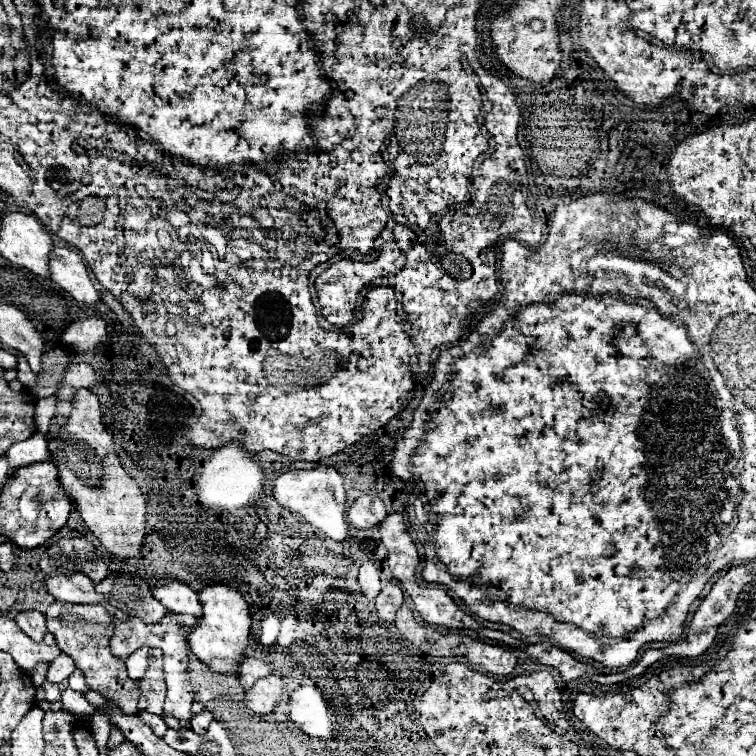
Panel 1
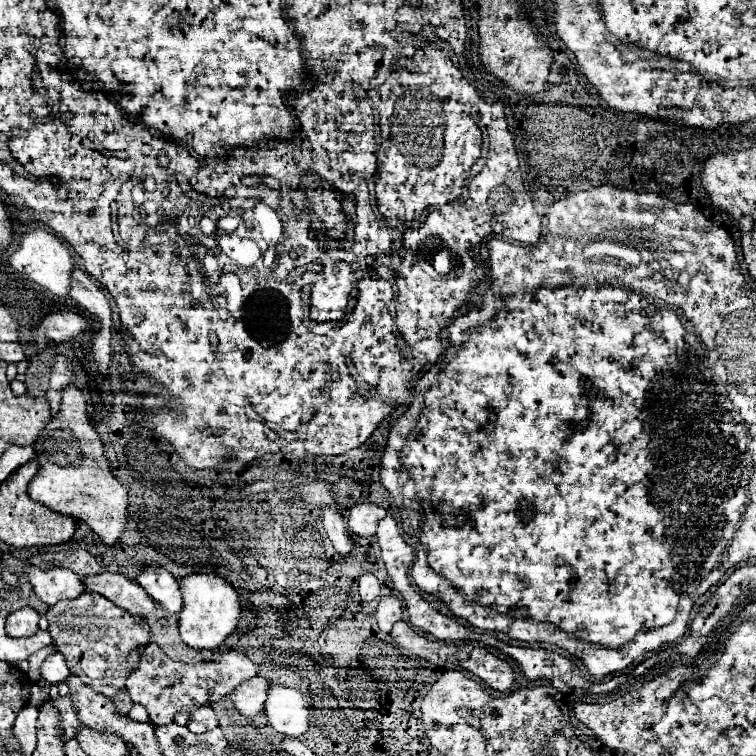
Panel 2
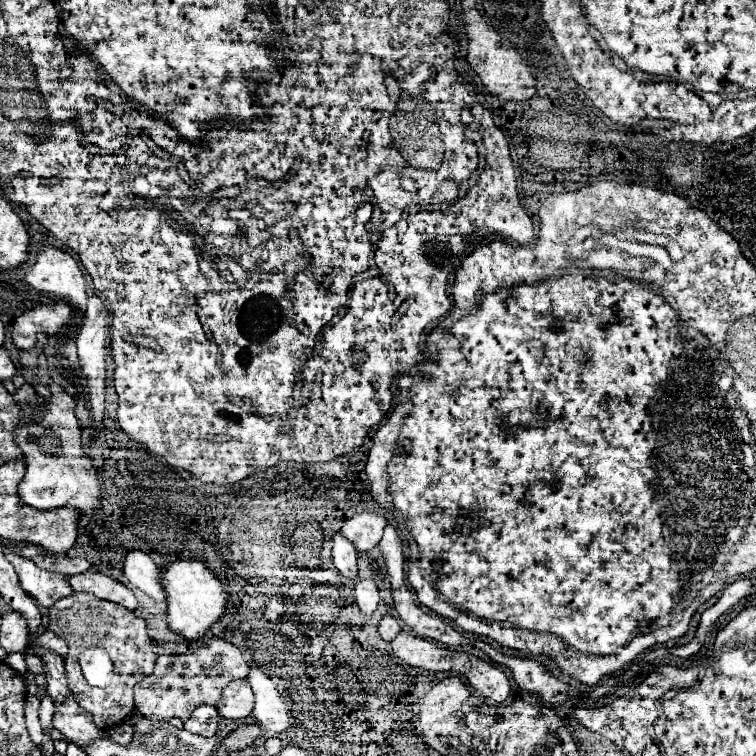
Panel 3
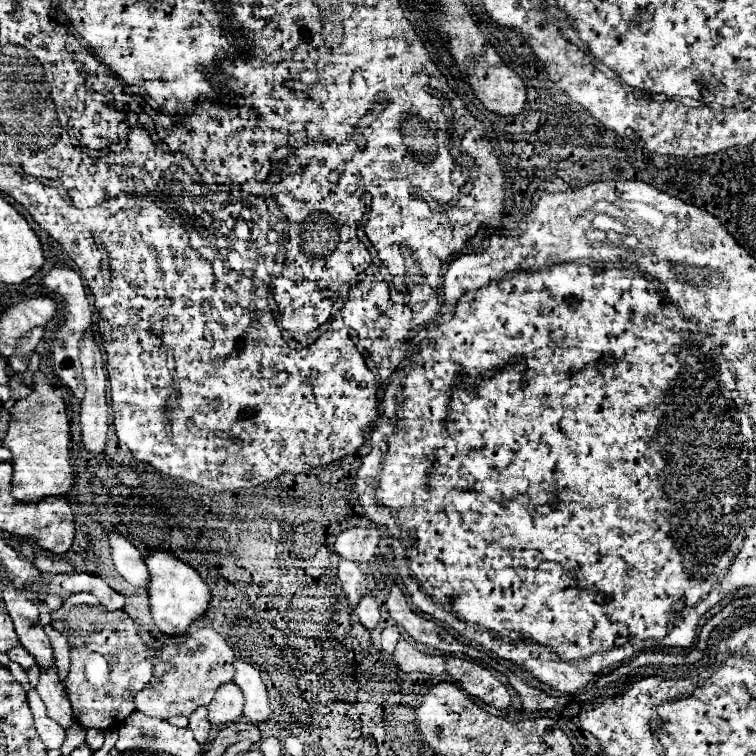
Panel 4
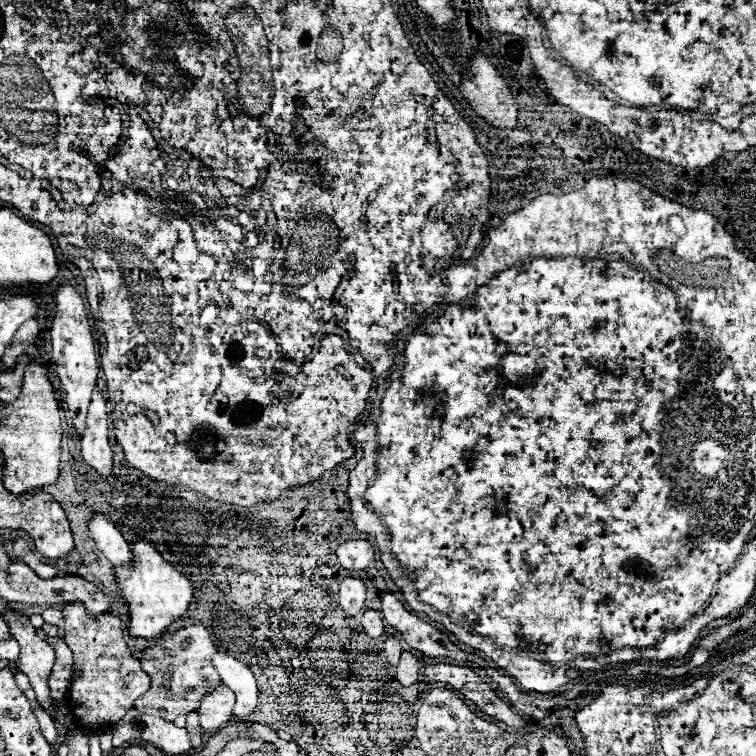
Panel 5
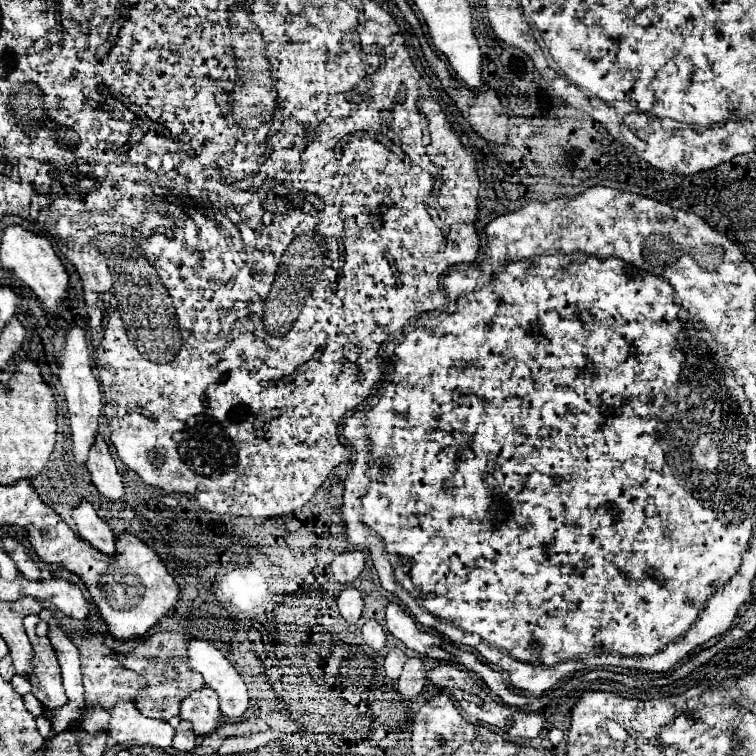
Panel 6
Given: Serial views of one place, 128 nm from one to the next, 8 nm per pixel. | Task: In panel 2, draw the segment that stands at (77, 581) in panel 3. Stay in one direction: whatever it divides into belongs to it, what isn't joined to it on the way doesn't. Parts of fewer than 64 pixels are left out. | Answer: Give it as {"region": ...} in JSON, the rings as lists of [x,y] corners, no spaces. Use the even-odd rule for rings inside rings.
{"region":[[[102,572],[96,576],[88,576],[84,578],[84,586],[92,592],[102,594],[132,616],[148,616],[156,608],[156,602],[144,592],[144,588],[122,574]]]}

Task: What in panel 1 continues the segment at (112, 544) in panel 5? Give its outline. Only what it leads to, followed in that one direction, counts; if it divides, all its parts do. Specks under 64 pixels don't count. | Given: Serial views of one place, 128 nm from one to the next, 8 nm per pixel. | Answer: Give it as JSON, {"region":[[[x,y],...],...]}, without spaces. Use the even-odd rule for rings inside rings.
{"region":[[[170,582],[164,586],[156,586],[152,594],[158,596],[158,600],[164,604],[166,610],[176,614],[192,614],[196,618],[202,616],[202,604],[198,600],[198,594],[180,582]]]}

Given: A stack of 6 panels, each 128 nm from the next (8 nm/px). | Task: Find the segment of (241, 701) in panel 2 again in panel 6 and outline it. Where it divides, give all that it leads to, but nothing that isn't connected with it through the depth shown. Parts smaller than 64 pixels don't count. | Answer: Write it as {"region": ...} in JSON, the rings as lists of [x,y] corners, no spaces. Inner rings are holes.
{"region":[[[202,688],[202,690],[192,692],[180,708],[180,718],[190,720],[196,734],[214,732],[222,720],[220,698],[218,698],[216,690]]]}

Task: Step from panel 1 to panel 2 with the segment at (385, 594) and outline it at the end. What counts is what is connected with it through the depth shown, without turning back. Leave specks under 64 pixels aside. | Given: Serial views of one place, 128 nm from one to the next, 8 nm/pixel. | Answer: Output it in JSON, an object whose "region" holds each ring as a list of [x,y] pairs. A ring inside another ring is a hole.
{"region":[[[384,596],[376,608],[376,620],[382,632],[390,632],[394,622],[402,618],[402,600],[398,596]]]}

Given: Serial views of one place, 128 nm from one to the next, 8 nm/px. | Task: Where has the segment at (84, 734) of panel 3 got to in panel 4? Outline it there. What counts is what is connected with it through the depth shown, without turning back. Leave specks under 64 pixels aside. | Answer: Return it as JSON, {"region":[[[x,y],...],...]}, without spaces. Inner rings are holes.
{"region":[[[54,666],[48,668],[48,672],[42,670],[36,690],[38,690],[42,702],[46,704],[48,718],[56,720],[62,728],[70,728],[72,724],[76,724],[76,718],[74,718],[74,712],[72,712],[66,688],[60,682],[58,672],[56,672]]]}

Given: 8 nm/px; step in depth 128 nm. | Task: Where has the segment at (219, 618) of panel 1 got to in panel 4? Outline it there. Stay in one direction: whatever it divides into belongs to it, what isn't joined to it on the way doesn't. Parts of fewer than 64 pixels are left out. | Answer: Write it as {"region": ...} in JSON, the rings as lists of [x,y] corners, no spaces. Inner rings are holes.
{"region":[[[156,552],[146,556],[146,566],[150,572],[150,590],[148,590],[150,608],[158,630],[172,636],[186,634],[190,624],[202,618],[210,606],[212,594],[208,584],[200,578],[200,574],[192,566],[184,564],[182,560],[178,560],[168,552]]]}

